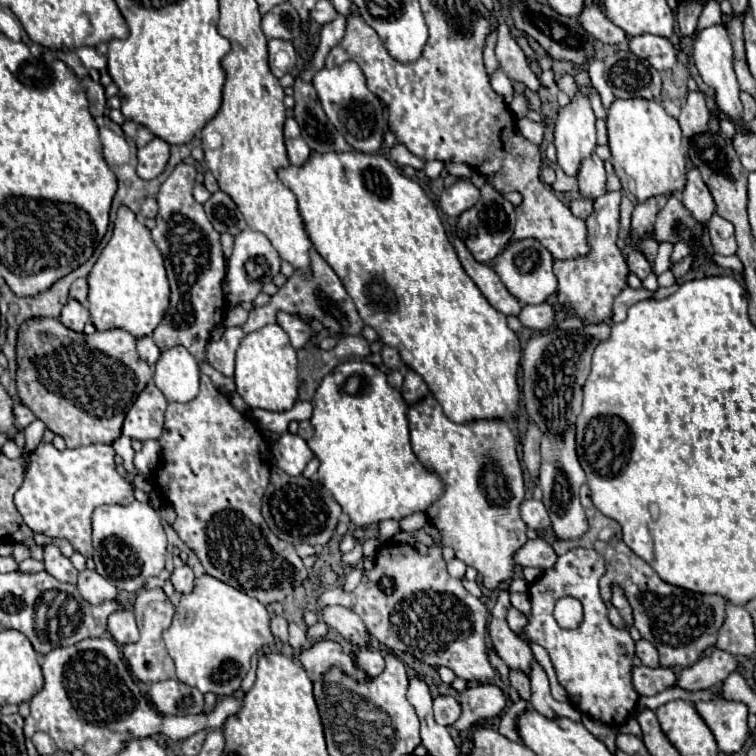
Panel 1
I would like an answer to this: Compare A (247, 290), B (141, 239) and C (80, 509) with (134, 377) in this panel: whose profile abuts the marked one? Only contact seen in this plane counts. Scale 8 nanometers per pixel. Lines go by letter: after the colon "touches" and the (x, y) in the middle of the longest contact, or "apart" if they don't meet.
A: apart
B: touches (118, 328)
C: touches (89, 444)

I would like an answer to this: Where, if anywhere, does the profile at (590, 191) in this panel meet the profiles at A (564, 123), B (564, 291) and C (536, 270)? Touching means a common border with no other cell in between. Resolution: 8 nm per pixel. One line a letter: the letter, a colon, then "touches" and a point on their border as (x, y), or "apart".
A: touches (582, 161)
B: touches (600, 195)
C: apart

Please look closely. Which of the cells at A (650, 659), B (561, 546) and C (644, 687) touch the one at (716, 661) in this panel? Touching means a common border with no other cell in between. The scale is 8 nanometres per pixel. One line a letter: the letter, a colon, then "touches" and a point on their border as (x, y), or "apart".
A: apart
B: touches (691, 664)
C: touches (677, 676)

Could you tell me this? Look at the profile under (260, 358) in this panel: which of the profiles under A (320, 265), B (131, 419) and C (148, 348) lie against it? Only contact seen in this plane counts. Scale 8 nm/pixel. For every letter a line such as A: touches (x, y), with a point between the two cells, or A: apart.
A: touches (260, 327)
B: apart
C: apart

